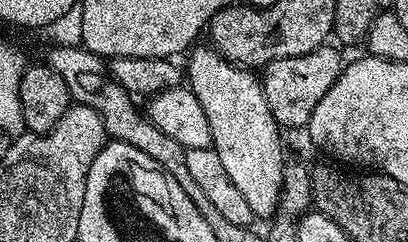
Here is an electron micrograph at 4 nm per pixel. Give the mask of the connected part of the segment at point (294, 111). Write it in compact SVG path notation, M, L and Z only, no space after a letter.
M324 46L317 50L309 50L309 54L297 54L289 58L277 58L261 72L261 83L265 102L269 102L269 110L280 129L306 129L313 110L317 110L317 102L325 98L329 86L337 82L343 73L345 60L339 57L338 47Z

